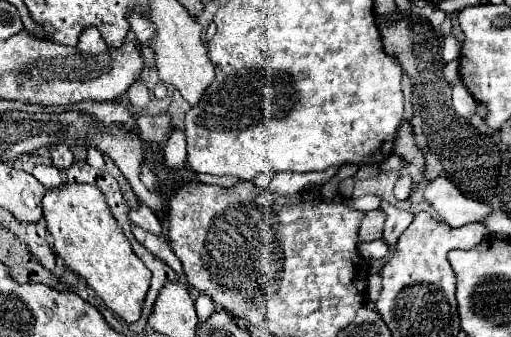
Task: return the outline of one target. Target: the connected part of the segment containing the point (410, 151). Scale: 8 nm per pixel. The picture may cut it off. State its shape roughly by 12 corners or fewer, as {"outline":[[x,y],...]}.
{"outline":[[401,123],[395,135],[395,155],[425,167],[423,153],[415,145],[413,129]]}

